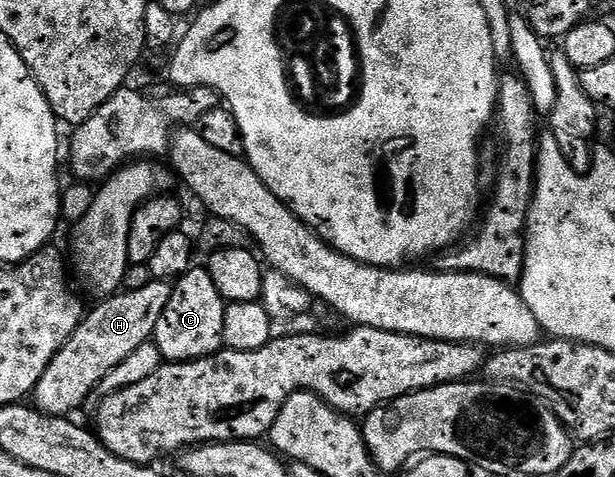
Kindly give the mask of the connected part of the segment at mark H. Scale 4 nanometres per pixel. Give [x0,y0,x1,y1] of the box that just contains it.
[31,280,173,417]

